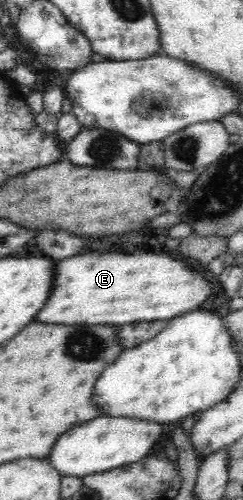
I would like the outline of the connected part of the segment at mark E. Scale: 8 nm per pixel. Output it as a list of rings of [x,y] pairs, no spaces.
[[[92,252],[92,254],[79,254],[70,256],[66,260],[54,260],[54,282],[52,282],[52,288],[50,288],[50,297],[46,298],[45,306],[36,313],[34,322],[41,322],[46,324],[59,324],[59,326],[115,326],[120,327],[122,325],[130,325],[134,322],[141,321],[171,321],[174,317],[180,316],[182,312],[188,312],[189,310],[197,309],[212,292],[214,292],[214,286],[212,282],[206,280],[206,276],[202,276],[200,272],[194,272],[194,268],[188,264],[188,262],[182,262],[180,258],[172,258],[170,254],[154,254],[154,252],[134,252],[134,254],[116,254],[116,252],[106,252],[104,258],[102,258],[102,252]]]

